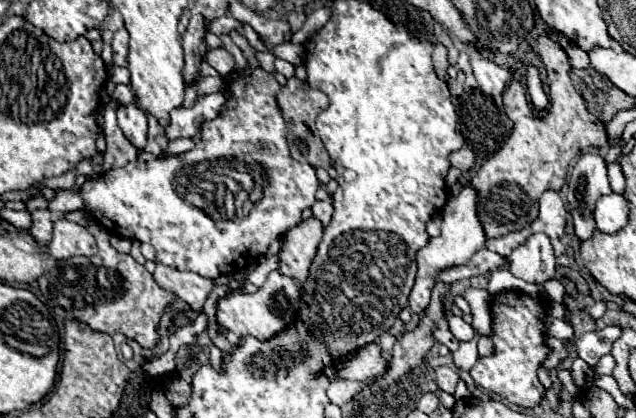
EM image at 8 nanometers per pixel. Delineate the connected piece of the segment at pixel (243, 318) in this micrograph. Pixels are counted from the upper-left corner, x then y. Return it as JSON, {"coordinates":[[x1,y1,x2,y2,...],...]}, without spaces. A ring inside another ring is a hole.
{"coordinates":[[278,270,270,272,264,286,256,294,242,294,242,292,230,292,228,296,218,300,216,316,218,324,226,330,232,330,236,336,254,336,258,340,270,338,270,334,276,334,286,326,286,322,292,322,298,310,298,290,296,282]]}

